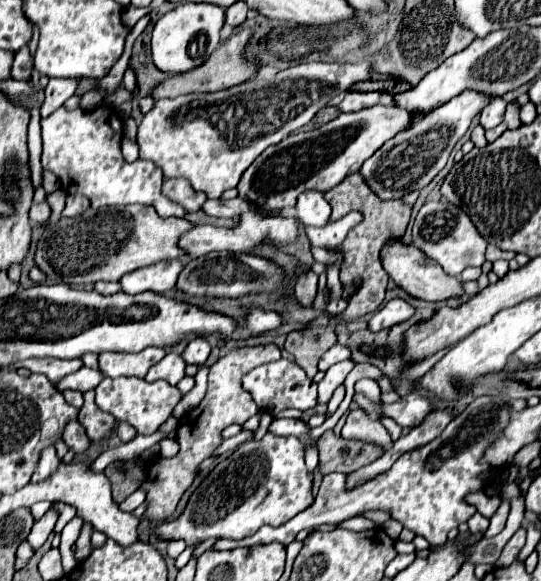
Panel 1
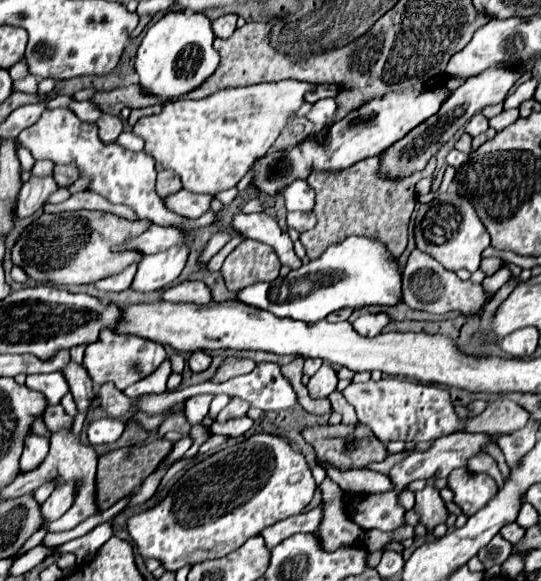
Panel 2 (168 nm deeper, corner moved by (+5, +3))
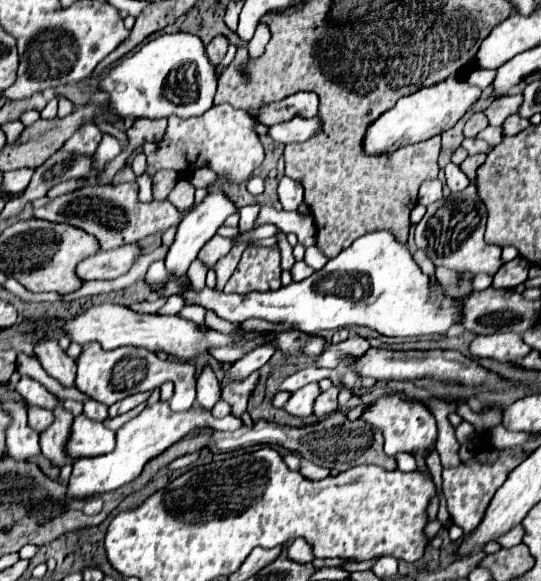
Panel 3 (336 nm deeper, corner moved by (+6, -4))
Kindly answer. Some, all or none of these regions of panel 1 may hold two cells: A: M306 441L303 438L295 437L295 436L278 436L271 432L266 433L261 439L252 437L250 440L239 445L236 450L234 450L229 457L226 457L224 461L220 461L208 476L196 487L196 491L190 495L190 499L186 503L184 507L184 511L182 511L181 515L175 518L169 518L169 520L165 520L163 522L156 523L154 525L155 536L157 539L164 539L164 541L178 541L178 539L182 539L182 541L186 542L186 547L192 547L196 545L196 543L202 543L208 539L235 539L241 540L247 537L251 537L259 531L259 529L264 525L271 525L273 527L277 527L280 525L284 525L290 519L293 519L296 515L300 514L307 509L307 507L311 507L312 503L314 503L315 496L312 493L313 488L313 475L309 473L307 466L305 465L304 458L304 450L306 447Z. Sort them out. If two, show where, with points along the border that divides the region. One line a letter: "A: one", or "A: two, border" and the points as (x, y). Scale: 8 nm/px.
A: one

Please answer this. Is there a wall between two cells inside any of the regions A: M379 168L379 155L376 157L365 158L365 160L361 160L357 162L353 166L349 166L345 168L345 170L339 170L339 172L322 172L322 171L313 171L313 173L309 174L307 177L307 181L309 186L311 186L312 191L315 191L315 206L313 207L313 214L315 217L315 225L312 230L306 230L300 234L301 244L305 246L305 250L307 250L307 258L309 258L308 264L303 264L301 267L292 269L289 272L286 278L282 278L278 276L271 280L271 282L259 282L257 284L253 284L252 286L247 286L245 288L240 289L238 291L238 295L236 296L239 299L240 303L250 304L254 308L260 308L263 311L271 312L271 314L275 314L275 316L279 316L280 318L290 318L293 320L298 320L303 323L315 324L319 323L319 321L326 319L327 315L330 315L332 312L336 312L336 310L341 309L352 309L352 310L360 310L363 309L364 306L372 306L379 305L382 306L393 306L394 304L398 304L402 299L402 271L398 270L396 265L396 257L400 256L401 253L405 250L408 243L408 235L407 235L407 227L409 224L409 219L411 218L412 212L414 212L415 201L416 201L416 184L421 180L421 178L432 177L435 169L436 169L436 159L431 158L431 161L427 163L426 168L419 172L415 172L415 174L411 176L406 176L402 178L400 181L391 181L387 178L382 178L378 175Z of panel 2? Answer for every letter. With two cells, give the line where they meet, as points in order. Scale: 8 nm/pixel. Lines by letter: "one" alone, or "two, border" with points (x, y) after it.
A: two, border (394, 259), (379, 241), (351, 235), (332, 244), (317, 259), (310, 260)

